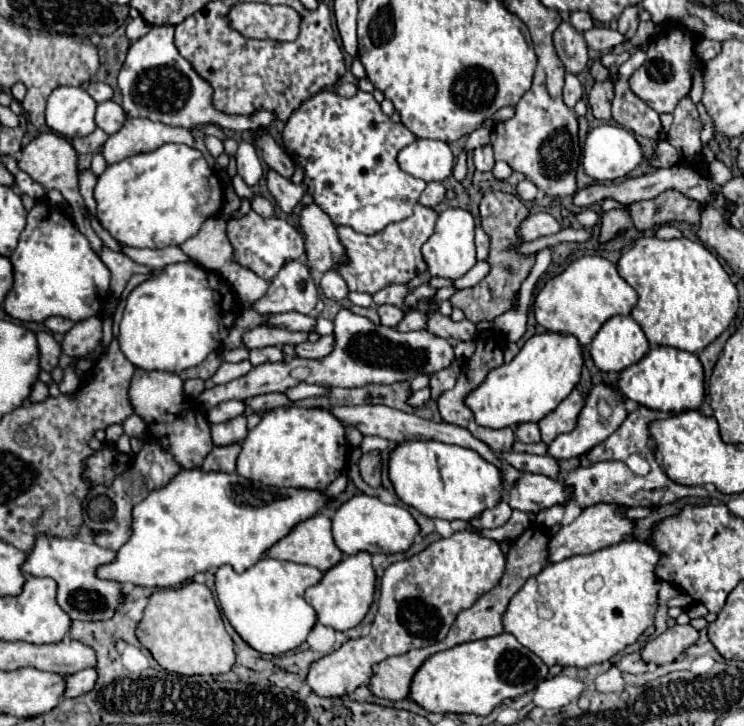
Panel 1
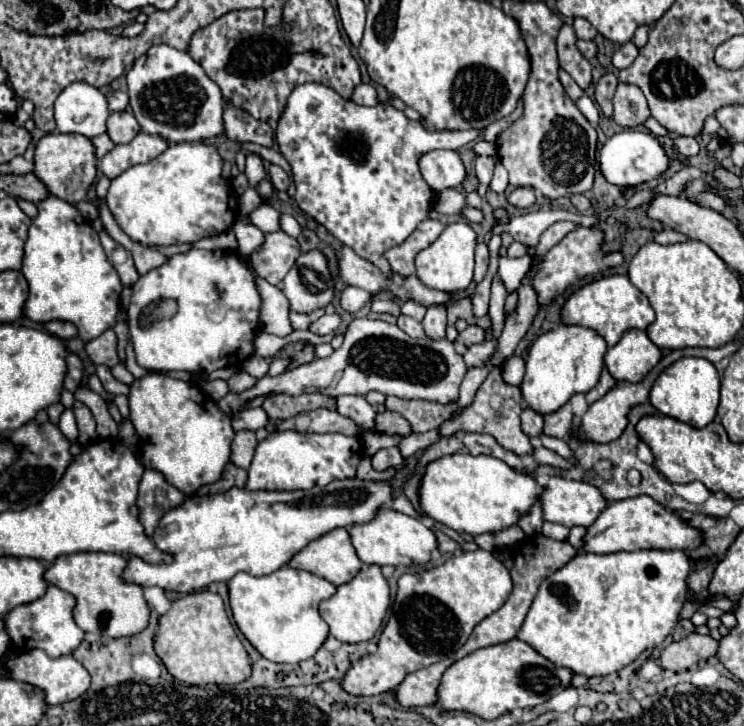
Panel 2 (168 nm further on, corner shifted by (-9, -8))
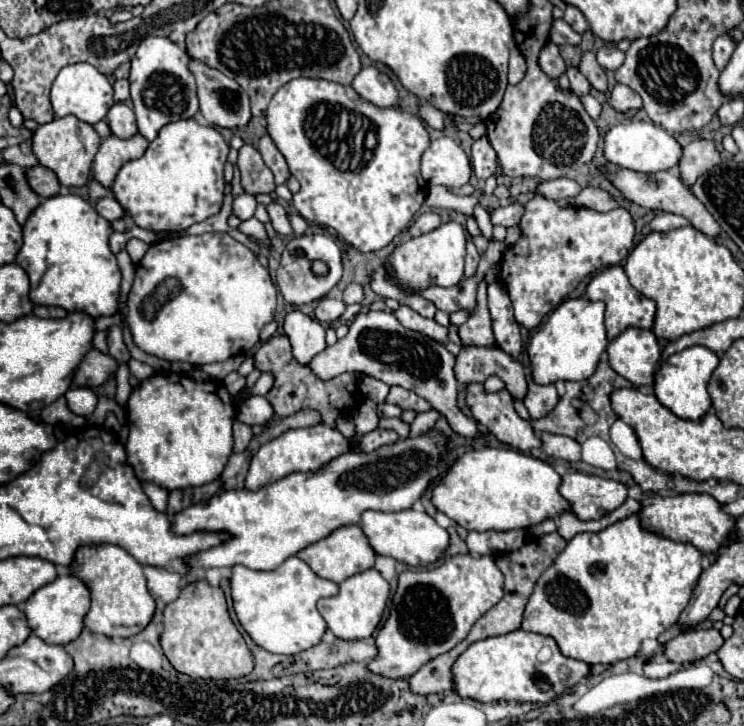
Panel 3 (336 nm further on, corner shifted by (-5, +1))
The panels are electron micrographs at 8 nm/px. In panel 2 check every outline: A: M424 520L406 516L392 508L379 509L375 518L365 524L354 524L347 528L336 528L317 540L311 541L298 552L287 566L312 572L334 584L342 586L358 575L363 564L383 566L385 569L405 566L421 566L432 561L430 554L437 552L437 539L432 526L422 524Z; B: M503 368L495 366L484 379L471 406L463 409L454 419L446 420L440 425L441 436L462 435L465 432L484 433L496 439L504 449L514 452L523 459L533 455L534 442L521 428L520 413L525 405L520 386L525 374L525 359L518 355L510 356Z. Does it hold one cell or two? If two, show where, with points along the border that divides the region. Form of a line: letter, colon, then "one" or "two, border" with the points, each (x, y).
A: two, border (347, 528), (351, 544), (363, 563)
B: two, border (502, 368), (500, 370), (501, 378), (506, 383), (518, 387)

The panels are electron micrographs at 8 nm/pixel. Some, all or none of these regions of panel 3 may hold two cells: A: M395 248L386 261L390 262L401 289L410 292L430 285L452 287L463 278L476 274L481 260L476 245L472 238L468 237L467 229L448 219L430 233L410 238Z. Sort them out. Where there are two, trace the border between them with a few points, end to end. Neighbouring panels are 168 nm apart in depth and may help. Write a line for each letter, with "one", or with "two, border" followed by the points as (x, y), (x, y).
A: two, border (468, 237), (465, 244), (466, 253), (463, 268), (463, 275), (465, 277)

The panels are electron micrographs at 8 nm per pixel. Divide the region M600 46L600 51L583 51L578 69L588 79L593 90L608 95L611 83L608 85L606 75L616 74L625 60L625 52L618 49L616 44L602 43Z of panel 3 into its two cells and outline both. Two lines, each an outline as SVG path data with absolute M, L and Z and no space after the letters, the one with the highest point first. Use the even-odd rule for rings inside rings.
M602 43L600 46L602 46L602 49L600 51L596 49L595 51L598 64L602 68L608 69L608 73L616 74L625 60L625 52L618 49L616 44Z
M594 49L588 53L584 50L581 58L578 69L588 79L591 88L601 94L608 95L611 87L611 83L608 85L608 79L606 79L606 75L609 76L608 69L602 68L598 64Z

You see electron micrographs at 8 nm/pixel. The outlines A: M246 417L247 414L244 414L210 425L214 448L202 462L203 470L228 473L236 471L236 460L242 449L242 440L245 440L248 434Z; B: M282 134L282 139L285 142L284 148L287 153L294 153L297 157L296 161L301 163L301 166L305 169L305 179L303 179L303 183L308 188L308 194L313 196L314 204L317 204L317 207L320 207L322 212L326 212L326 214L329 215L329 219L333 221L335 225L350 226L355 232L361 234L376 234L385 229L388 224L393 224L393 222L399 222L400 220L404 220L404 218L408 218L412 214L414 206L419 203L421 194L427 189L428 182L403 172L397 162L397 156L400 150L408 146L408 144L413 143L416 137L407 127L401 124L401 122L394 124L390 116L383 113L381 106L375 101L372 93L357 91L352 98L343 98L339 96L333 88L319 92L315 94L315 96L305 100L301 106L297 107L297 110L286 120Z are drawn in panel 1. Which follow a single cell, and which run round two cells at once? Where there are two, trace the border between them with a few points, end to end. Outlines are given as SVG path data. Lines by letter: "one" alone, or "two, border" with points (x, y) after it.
A: two, border (241, 443), (234, 441), (225, 445), (214, 445)
B: one

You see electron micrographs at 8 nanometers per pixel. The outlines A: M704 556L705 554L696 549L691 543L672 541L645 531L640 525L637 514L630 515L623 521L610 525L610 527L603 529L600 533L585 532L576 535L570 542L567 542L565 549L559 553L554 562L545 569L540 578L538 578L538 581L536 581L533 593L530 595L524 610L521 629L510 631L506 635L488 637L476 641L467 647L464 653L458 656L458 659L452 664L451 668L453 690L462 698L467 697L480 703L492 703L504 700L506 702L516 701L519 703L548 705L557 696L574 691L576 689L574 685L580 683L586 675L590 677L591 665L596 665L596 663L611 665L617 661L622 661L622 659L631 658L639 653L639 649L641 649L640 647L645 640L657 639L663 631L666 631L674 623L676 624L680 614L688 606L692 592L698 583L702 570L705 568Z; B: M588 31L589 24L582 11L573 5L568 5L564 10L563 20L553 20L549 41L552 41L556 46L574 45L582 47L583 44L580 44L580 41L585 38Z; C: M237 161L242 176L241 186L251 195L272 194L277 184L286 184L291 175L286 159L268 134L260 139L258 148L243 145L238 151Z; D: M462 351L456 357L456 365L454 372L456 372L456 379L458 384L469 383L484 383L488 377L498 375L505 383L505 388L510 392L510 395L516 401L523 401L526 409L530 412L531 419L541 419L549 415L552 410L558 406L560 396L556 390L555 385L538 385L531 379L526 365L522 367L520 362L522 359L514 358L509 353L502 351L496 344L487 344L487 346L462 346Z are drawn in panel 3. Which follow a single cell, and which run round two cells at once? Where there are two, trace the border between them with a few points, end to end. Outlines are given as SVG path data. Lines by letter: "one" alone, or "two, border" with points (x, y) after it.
A: two, border (521, 628), (550, 636), (564, 655), (583, 660), (590, 665)
B: two, border (562, 20), (565, 20), (576, 31), (584, 35)
C: two, border (257, 148), (261, 159), (271, 172), (276, 184)
D: two, border (528, 373), (526, 375), (527, 392), (523, 401)

